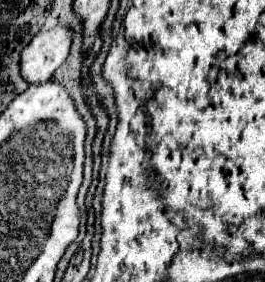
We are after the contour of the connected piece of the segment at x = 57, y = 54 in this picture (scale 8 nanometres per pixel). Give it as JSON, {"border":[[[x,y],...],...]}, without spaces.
{"border":[[[50,27],[40,31],[20,55],[20,75],[28,85],[48,81],[64,63],[70,49],[70,31],[66,27]]]}

